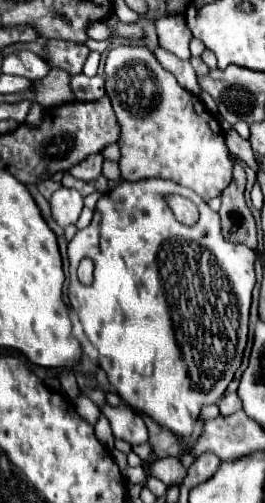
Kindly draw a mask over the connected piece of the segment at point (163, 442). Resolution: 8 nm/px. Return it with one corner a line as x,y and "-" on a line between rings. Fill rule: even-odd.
136,411
136,413
149,425
149,445
151,445
151,449
153,449
153,457
147,459
147,461
143,461
145,473
147,473
147,463
155,461
155,457
165,457
165,455
167,455
167,457
169,457
169,455
181,457
181,455
183,455
183,449
181,449
177,437
175,437
167,427
162,427
153,417
149,417
149,415
143,412

